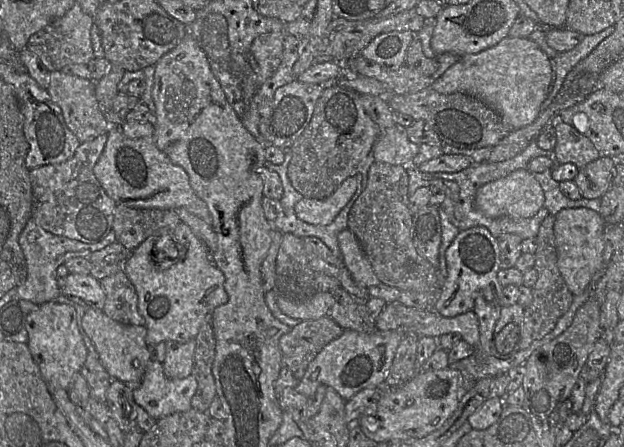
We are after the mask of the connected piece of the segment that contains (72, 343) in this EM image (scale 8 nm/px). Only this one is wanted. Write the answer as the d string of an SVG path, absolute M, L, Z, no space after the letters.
M57 301L46 302L32 311L26 319L25 329L28 332L28 347L34 362L39 367L41 376L51 389L64 389L70 385L72 377L80 373L88 350L79 332L77 313L72 305Z

